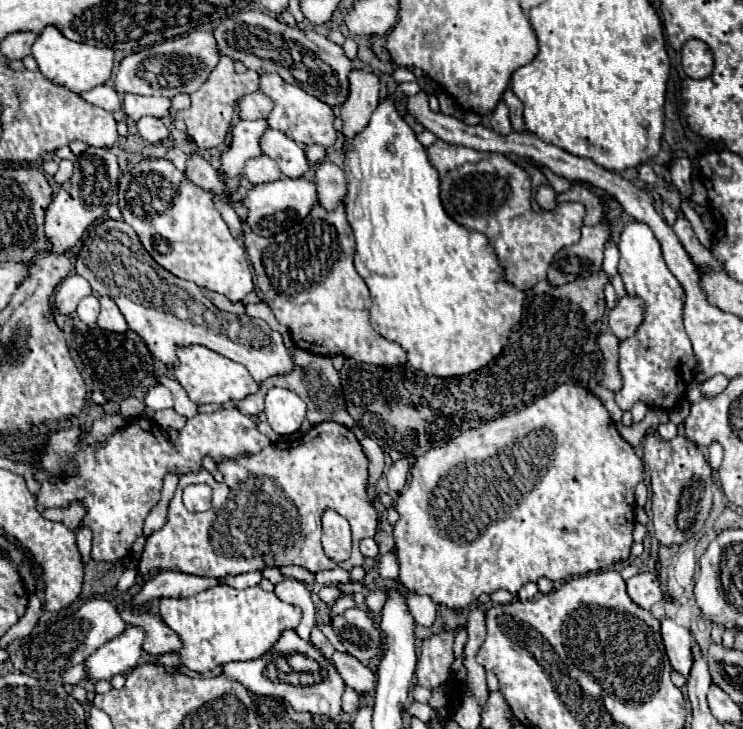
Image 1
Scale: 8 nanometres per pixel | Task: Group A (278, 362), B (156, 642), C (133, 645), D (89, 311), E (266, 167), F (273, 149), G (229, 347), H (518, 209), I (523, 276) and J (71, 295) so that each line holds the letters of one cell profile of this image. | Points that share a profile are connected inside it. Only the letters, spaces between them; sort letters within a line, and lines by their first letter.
A G
B
C
D
E
F
H I
J

